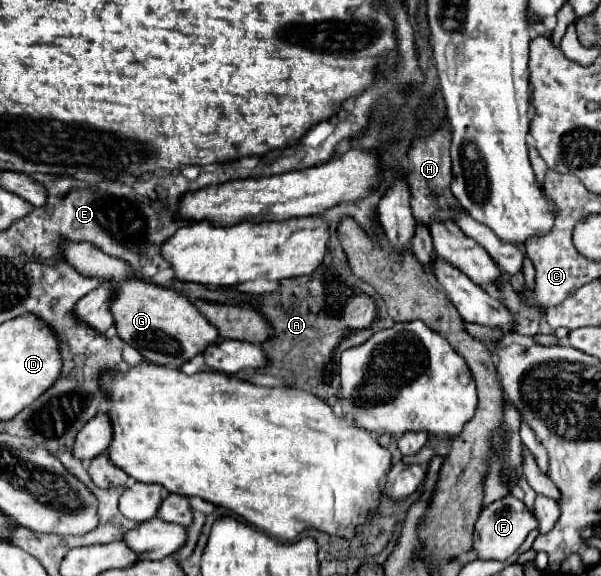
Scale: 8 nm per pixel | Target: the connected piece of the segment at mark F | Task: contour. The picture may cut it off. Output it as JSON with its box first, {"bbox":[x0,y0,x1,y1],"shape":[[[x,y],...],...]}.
{"bbox":[474,494,538,560],"shape":[[[508,494],[506,498],[498,500],[496,504],[490,504],[480,512],[480,518],[476,522],[476,532],[474,532],[474,550],[482,560],[506,560],[522,546],[526,536],[536,528],[538,528],[538,520],[534,512],[522,500]]]}

